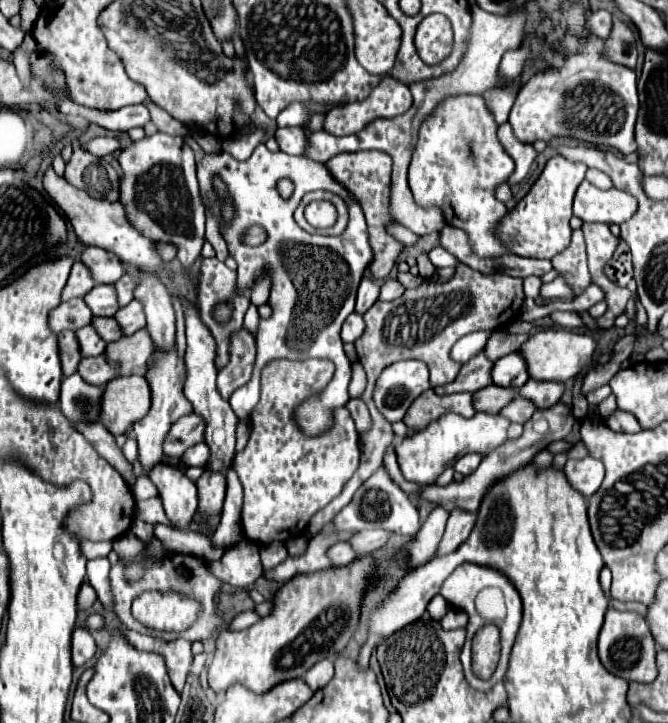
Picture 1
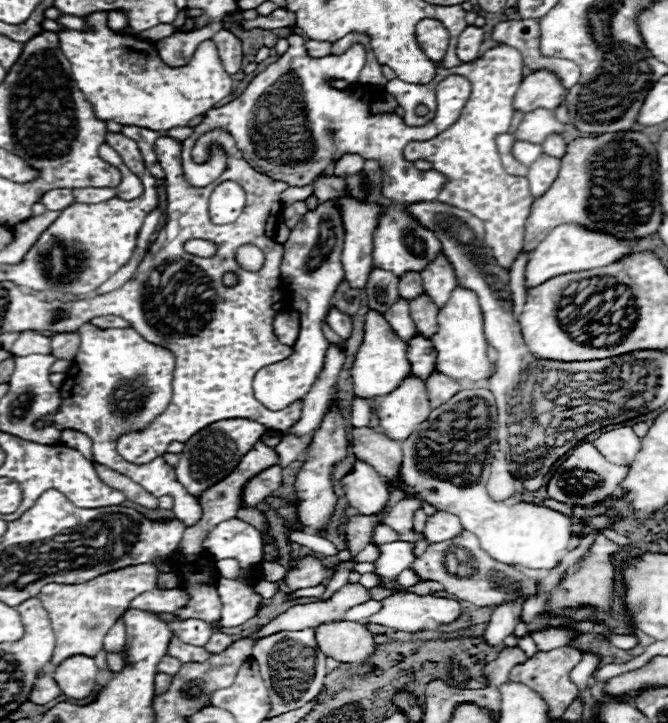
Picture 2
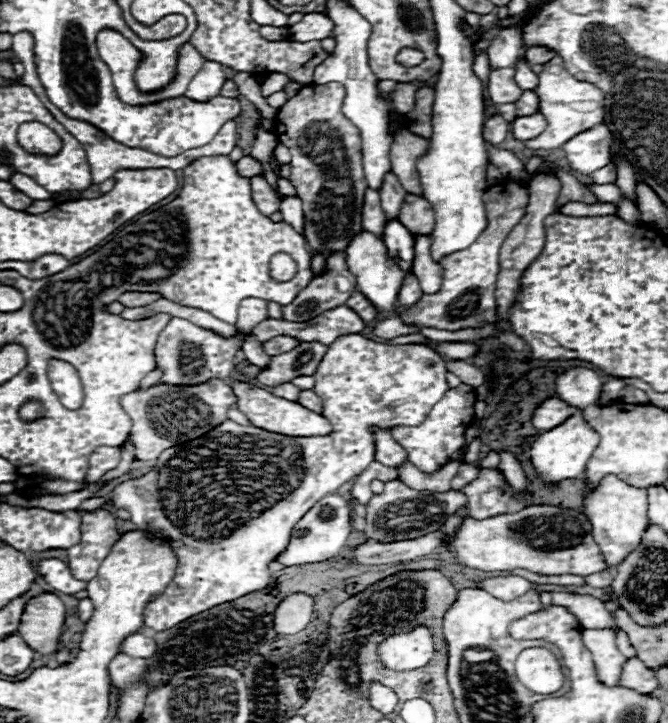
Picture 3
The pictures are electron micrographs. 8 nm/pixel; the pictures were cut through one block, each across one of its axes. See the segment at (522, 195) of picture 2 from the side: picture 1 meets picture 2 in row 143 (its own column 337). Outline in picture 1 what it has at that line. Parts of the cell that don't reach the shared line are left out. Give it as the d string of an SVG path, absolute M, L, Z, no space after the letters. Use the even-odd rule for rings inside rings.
M274 360L262 370L262 398L250 416L250 440L244 450L234 458L234 470L244 486L244 508L242 508L242 528L246 538L258 544L270 544L274 540L286 542L294 536L302 536L310 518L330 504L348 478L358 470L360 462L360 436L354 420L346 408L338 408L334 414L334 426L328 434L318 438L304 436L294 422L294 408L304 402L314 392L320 392L334 374L334 364L330 360Z

